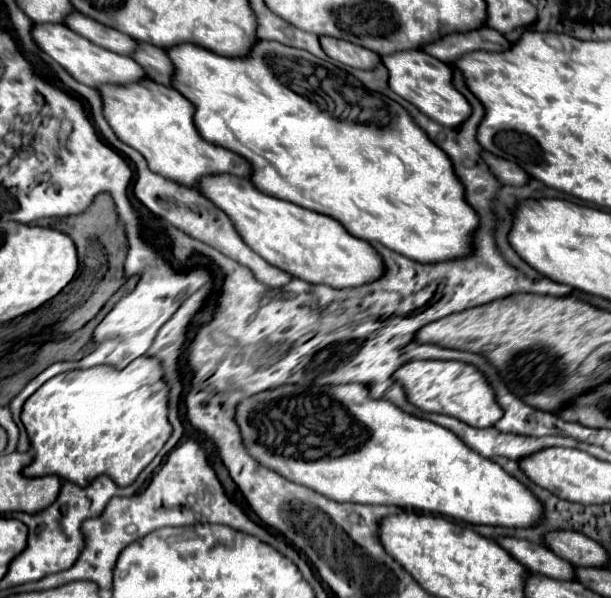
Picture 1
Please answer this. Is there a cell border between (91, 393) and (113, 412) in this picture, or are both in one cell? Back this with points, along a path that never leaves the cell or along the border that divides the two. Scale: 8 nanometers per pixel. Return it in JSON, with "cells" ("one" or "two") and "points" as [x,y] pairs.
{"cells":"one","points":[[102,404]]}

